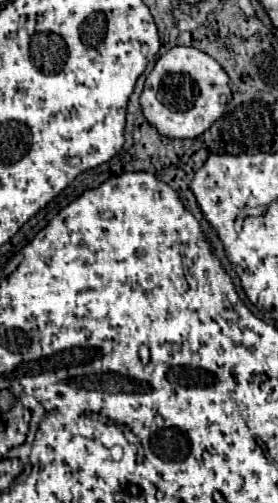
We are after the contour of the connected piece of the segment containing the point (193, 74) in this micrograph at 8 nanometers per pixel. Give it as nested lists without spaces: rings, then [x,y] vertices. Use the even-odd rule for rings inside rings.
[[[176,46],[160,56],[154,70],[146,76],[146,86],[140,94],[140,106],[144,118],[162,136],[196,138],[222,116],[226,108],[224,96],[228,96],[228,92],[228,76],[214,58],[192,46]]]

